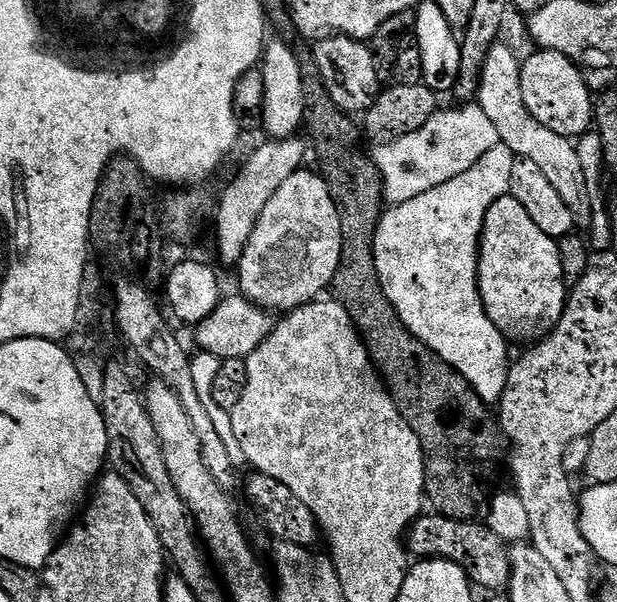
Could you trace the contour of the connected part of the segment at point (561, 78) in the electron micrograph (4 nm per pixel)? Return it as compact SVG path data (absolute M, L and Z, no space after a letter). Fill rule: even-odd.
M537 50L534 53L524 57L521 65L523 102L527 102L527 110L531 110L547 130L555 130L555 134L578 138L588 128L590 131L594 127L595 96L585 80L585 72L574 60L558 52Z

